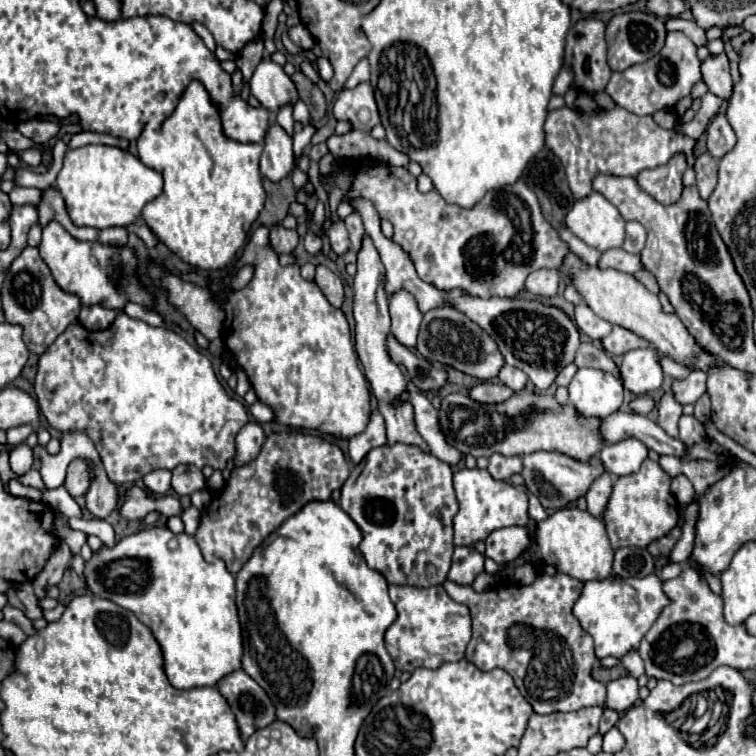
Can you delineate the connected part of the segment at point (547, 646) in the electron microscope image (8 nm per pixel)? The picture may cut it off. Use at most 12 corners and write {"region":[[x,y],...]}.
{"region":[[540,574],[476,592],[466,660],[502,668],[534,712],[604,706],[584,584]]}

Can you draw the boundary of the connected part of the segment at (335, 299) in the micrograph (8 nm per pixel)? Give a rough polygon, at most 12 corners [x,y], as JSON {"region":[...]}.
{"region":[[318,265],[314,282],[336,308],[344,302],[342,280]]}

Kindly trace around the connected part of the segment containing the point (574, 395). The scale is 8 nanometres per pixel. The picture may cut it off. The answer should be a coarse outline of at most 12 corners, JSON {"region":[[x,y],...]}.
{"region":[[580,368],[570,404],[582,416],[604,418],[624,400],[612,374]]}

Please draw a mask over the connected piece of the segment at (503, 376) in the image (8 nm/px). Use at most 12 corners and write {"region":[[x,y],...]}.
{"region":[[504,364],[498,380],[512,390],[524,390],[528,376]]}

